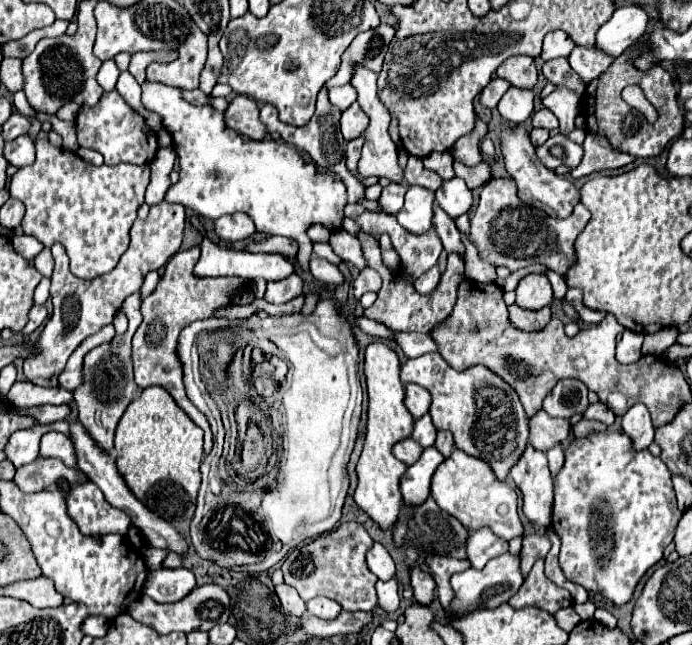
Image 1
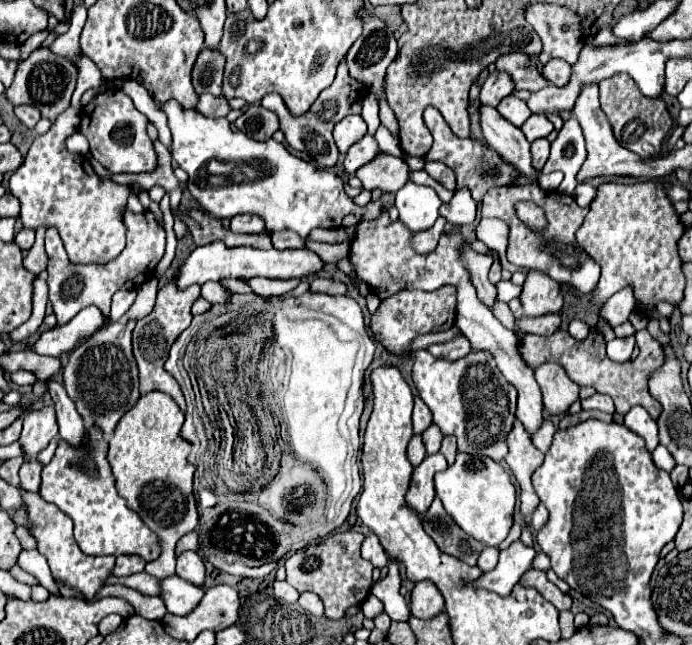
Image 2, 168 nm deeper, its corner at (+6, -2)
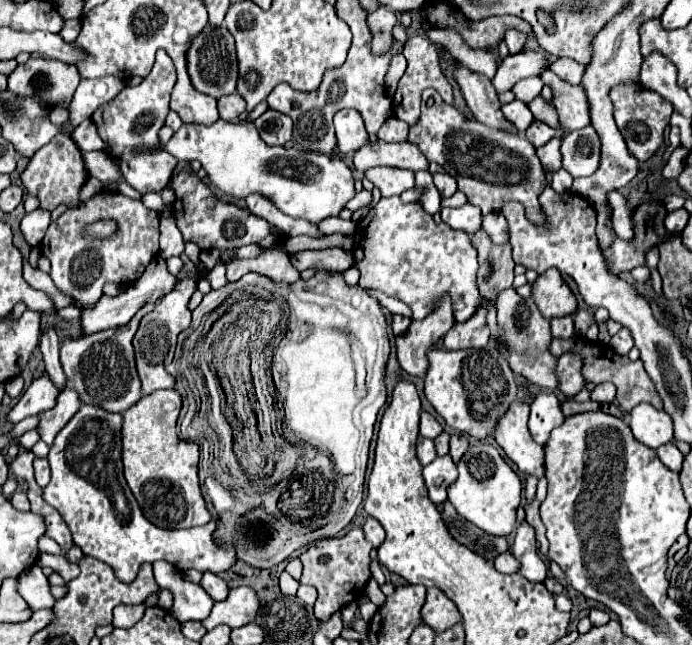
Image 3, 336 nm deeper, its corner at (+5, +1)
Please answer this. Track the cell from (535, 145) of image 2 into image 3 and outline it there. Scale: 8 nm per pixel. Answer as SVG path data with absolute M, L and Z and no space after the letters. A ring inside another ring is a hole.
M554 137L546 143L546 147L540 147L538 149L538 157L542 161L542 167L548 171L548 173L554 173L562 167L562 153L560 153L560 139Z

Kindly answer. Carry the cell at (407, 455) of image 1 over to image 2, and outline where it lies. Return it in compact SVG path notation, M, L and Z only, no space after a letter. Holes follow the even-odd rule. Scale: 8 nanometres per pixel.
M415 434L415 436L411 438L411 442L409 442L409 446L407 446L407 458L409 458L409 462L411 462L413 466L421 464L421 460L425 458L425 446L423 446L419 434Z

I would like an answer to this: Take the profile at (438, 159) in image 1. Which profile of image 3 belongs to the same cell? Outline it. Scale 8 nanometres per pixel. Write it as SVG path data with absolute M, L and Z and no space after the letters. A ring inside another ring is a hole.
M434 173L434 185L442 197L452 197L456 193L456 179L452 175Z

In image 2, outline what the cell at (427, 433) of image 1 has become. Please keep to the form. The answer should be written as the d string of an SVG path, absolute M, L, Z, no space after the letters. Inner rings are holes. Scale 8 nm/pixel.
M431 424L431 426L421 434L421 438L423 438L423 444L425 444L425 448L427 448L427 454L439 452L443 434L441 434L441 430L439 430L435 424Z

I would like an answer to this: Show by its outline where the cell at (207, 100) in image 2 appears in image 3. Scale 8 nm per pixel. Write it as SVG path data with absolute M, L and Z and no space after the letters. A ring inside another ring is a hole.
M232 93L218 99L218 111L224 121L238 121L238 115L246 109L246 101L242 95Z

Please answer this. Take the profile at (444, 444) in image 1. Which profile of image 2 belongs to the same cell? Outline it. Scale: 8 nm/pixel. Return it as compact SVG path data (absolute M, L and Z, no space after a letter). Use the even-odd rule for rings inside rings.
M443 436L443 442L441 442L441 450L439 450L449 464L453 464L455 460L455 454L457 454L457 446L455 446L455 440L453 436Z

